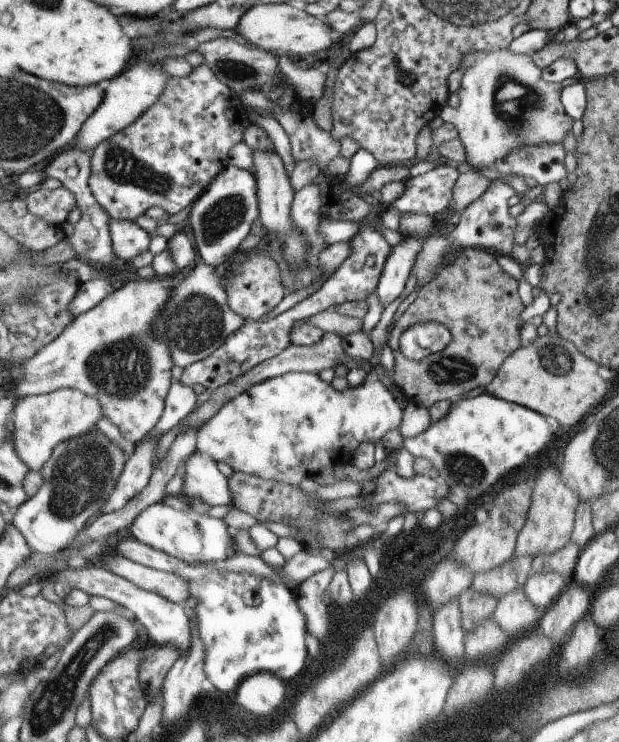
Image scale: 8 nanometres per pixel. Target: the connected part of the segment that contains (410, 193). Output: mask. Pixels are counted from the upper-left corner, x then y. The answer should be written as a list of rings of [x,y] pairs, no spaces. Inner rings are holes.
[[[439,166],[430,172],[406,182],[403,196],[392,203],[403,214],[437,216],[447,212],[449,201],[454,199],[454,188],[461,174],[453,166]]]

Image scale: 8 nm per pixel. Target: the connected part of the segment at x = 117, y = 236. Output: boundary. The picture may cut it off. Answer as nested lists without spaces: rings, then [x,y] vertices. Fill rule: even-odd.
[[[111,219],[111,239],[117,257],[132,261],[135,256],[149,251],[152,236],[136,222]]]

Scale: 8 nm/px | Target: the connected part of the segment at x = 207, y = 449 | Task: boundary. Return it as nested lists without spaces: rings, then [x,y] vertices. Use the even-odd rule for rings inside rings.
[[[375,368],[363,386],[348,387],[342,392],[337,392],[331,384],[321,380],[319,374],[293,372],[255,384],[249,392],[239,394],[233,402],[227,402],[227,406],[223,406],[199,432],[197,448],[213,460],[226,463],[234,471],[299,486],[311,474],[319,474],[325,468],[335,469],[339,464],[349,464],[361,444],[381,442],[389,430],[399,430],[401,422],[403,409],[383,386]]]

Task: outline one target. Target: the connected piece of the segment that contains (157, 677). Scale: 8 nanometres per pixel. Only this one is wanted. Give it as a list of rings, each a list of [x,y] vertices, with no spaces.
[[[154,644],[147,648],[145,660],[141,664],[141,688],[145,690],[147,702],[159,693],[164,686],[165,678],[169,670],[175,666],[175,662],[181,659],[181,652],[175,646],[159,646]]]

